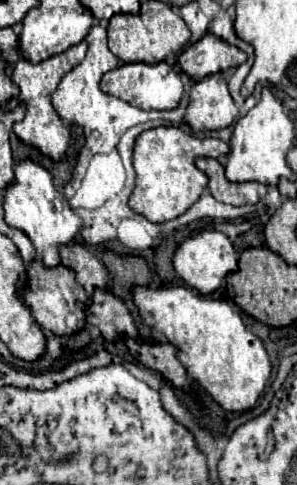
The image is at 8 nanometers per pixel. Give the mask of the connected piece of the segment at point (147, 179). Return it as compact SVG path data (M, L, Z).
M154 128L142 132L134 144L134 170L136 170L136 188L130 196L130 208L136 214L146 216L150 222L162 224L182 216L206 190L208 178L196 168L194 160L198 156L218 158L228 154L230 146L216 138L196 138L180 128Z

